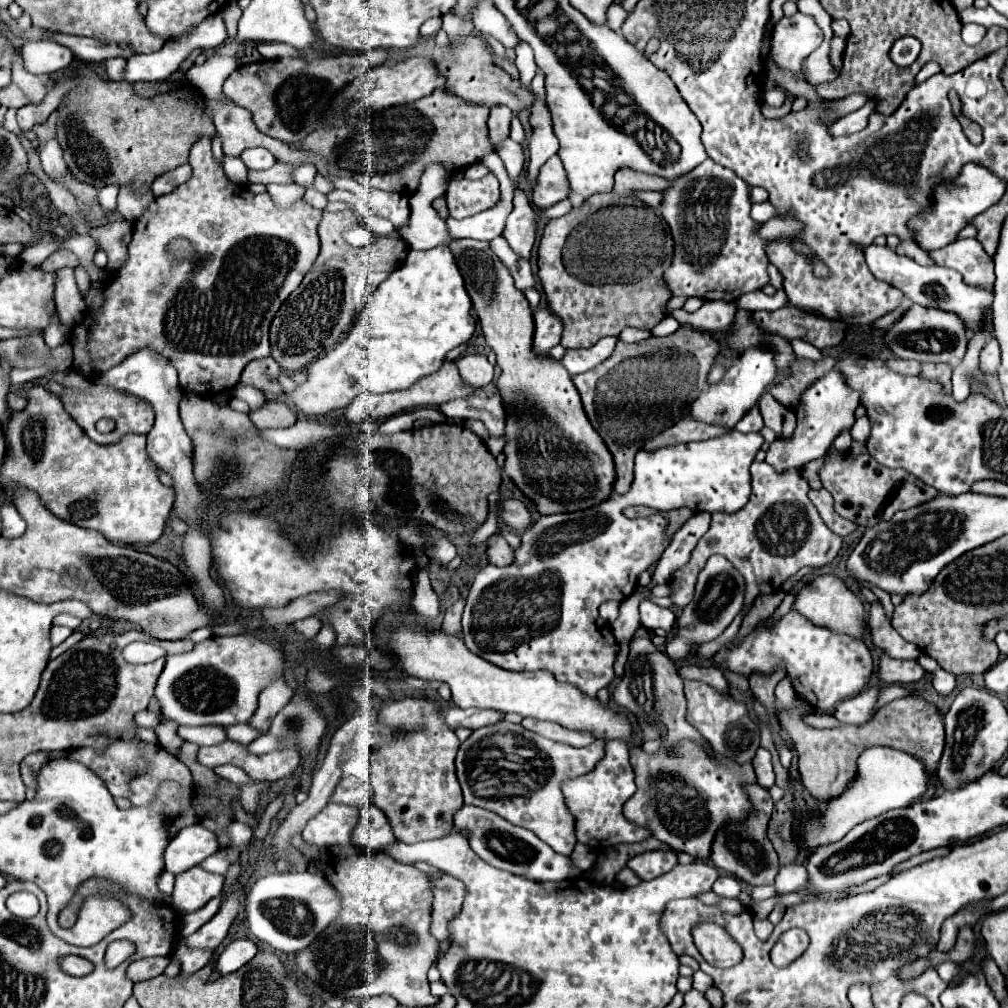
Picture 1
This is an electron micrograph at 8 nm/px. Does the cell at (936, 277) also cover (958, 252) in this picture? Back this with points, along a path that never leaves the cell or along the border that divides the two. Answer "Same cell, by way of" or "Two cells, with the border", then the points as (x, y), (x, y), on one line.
Two cells, with the border (934, 265), (957, 270), (963, 276), (964, 282), (967, 282), (972, 286), (986, 287), (988, 290), (993, 291)

